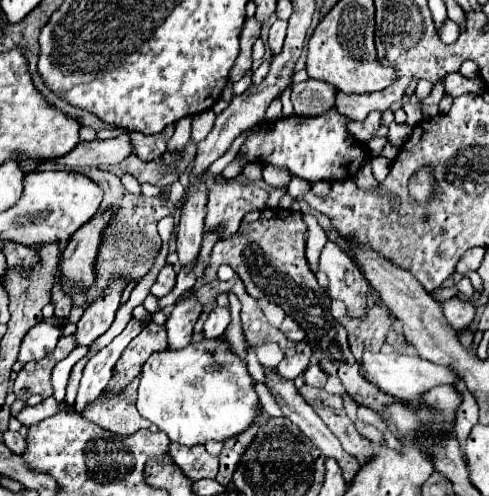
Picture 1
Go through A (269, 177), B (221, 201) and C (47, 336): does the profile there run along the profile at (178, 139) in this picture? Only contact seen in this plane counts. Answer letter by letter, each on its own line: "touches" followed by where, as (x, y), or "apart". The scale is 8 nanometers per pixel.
A: apart
B: apart
C: apart

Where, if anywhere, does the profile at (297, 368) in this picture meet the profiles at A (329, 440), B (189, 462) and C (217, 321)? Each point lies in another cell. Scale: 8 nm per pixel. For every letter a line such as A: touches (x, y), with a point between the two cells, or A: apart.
A: touches (284, 378)
B: apart
C: apart

